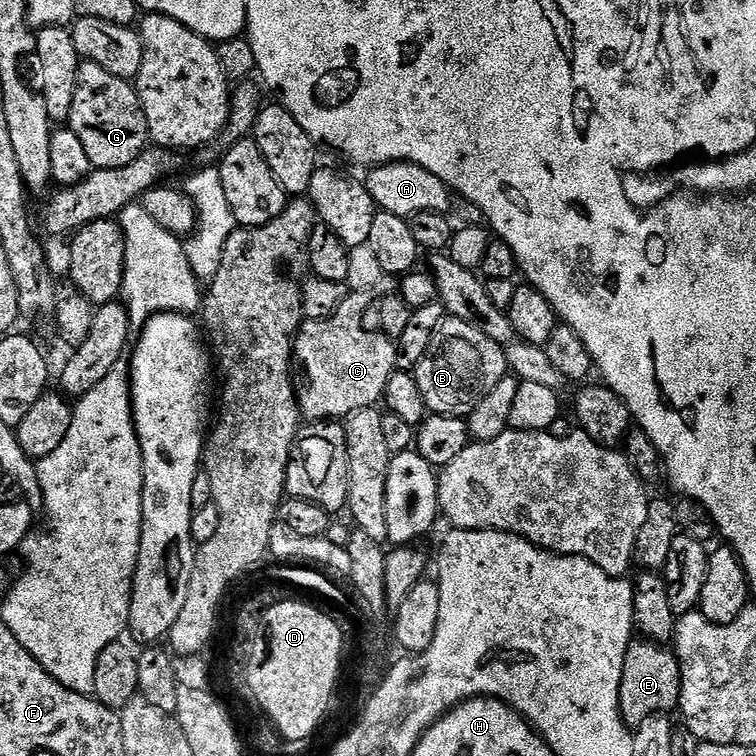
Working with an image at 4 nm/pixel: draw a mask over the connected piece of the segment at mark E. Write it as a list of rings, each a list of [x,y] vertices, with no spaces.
[[[643,638],[633,639],[624,655],[622,686],[620,687],[620,717],[629,729],[635,730],[646,718],[668,714],[680,706],[680,662],[675,651]]]

